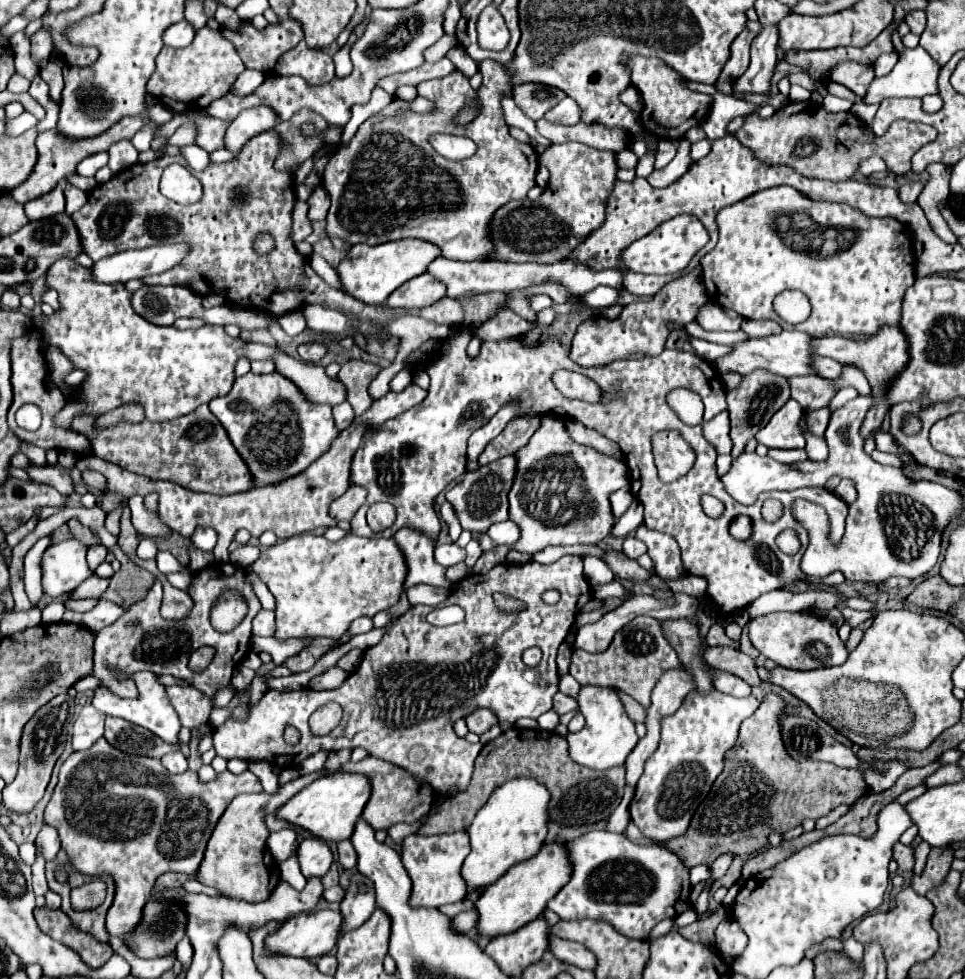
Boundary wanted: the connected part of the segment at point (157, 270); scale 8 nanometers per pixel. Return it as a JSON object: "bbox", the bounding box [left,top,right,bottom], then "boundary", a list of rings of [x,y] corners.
{"bbox":[92,242,190,282],"boundary":[[[186,242],[158,244],[142,250],[124,250],[96,262],[92,274],[98,282],[128,282],[132,278],[146,278],[172,270],[186,258],[188,252],[190,244]]]}

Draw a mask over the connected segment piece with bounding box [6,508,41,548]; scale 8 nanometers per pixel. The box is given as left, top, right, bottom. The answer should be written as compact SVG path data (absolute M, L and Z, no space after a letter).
M36 508L35 514L32 517L32 520L28 520L26 524L22 524L22 526L18 526L16 530L12 530L10 534L6 534L6 544L10 546L10 548L14 548L28 532L32 532L34 530L34 526L36 526L36 522L38 522L38 513L40 512L41 508Z

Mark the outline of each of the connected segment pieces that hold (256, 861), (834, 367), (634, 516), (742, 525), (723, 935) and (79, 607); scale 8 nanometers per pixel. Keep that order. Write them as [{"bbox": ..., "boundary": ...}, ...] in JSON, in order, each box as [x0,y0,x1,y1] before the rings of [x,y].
[{"bbox":[198,772,322,902],"boundary":[[[322,772],[300,776],[298,780],[292,780],[286,786],[278,788],[278,794],[274,796],[266,792],[258,792],[258,794],[240,794],[238,798],[234,798],[234,802],[230,802],[230,806],[226,808],[226,814],[222,814],[222,818],[218,820],[218,826],[210,836],[204,860],[198,870],[200,882],[224,892],[230,898],[238,898],[244,902],[264,902],[272,894],[274,886],[280,882],[278,864],[266,850],[266,838],[270,832],[264,824],[264,816],[268,812],[274,812],[278,806],[286,804],[294,794],[298,794],[318,776],[322,776]]]},{"bbox":[814,356,842,380],"boundary":[[[816,356],[814,358],[814,368],[818,370],[818,374],[822,378],[830,378],[830,380],[838,380],[842,376],[842,364],[832,360],[832,358],[822,358],[822,356]]]},{"bbox":[613,499,644,538],"boundary":[[[634,499],[628,510],[617,520],[613,536],[625,538],[643,522],[644,508],[638,499]]]},{"bbox":[730,516,750,540],"boundary":[[[738,516],[738,518],[732,522],[730,532],[732,532],[732,536],[738,538],[738,540],[748,540],[748,536],[750,536],[750,520],[748,520],[746,516]]]},{"bbox":[716,916,748,956],"boundary":[[[726,916],[716,928],[716,946],[722,946],[724,954],[738,956],[748,946],[746,932],[738,928],[738,922],[732,916]]]},{"bbox":[65,599,97,613],"boundary":[[[81,599],[81,600],[67,600],[65,601],[65,607],[67,609],[85,613],[90,611],[97,604],[95,599]]]}]

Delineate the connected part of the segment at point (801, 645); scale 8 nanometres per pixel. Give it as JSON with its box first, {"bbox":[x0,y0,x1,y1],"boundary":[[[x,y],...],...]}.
{"bbox":[750,612,848,670],"boundary":[[[772,612],[758,616],[750,620],[750,640],[760,654],[774,660],[778,666],[792,670],[836,666],[848,658],[846,644],[838,636],[838,628],[830,620],[810,612]]]}

